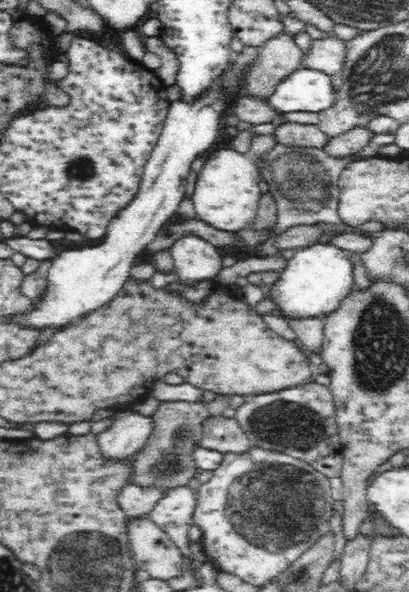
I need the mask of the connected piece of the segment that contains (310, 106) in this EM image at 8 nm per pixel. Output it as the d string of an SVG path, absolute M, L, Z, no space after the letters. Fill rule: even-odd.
M299 69L278 82L272 94L252 98L272 113L284 116L294 112L322 113L336 97L330 76L318 70Z

